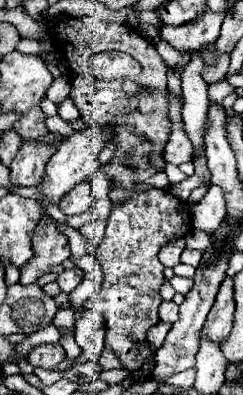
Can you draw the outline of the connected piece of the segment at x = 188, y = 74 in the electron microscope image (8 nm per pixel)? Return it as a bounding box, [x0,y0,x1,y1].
[182,52,208,154]

